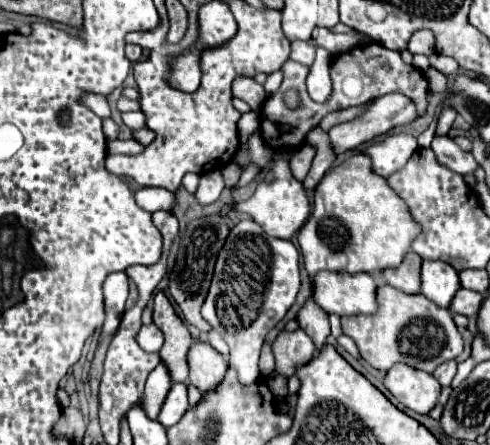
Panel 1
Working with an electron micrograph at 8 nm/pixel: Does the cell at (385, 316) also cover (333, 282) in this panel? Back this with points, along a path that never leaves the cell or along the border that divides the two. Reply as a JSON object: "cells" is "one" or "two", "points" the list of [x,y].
{"cells":"two","points":[[340,317],[359,314],[374,314],[375,310],[377,310],[378,308],[377,301],[375,300],[375,290],[377,289],[377,286],[379,284]]}

